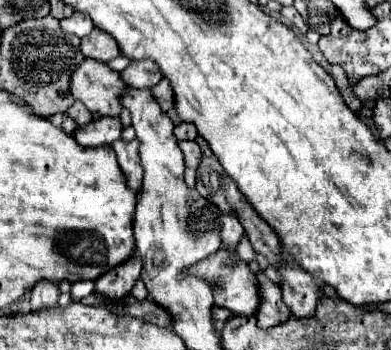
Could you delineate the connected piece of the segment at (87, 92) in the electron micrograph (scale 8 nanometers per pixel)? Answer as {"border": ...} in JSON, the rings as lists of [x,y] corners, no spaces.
{"border":[[[84,59],[70,79],[70,93],[74,99],[82,101],[94,115],[120,117],[122,95],[126,85],[120,75],[112,71],[106,63],[96,59]]]}

